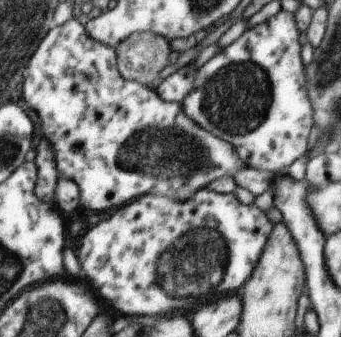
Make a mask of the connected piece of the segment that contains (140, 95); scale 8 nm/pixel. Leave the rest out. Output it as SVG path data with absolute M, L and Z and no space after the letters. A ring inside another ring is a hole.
M70 18L63 25L55 26L39 44L29 60L21 85L24 103L38 114L40 135L50 145L57 176L71 180L79 188L82 211L104 211L132 202L142 193L167 196L177 201L192 199L204 187L223 176L236 176L245 167L240 155L229 142L223 141L202 127L196 127L178 102L166 102L154 87L121 77L117 69L115 49L95 41L79 19ZM142 133L144 157L150 153L150 171L142 173Z

